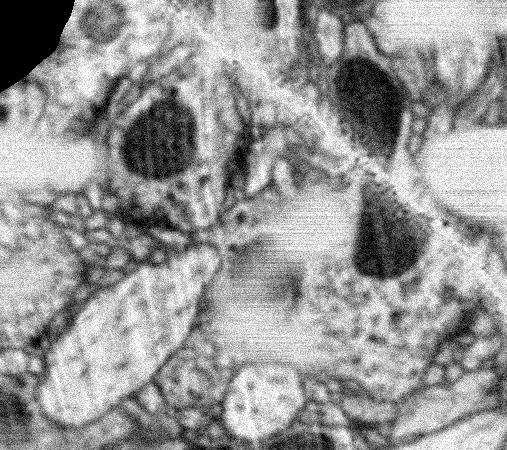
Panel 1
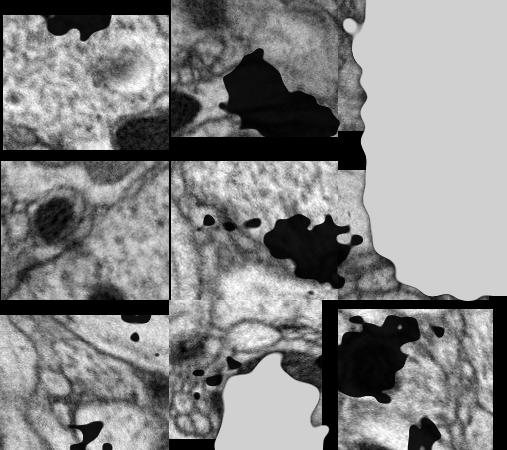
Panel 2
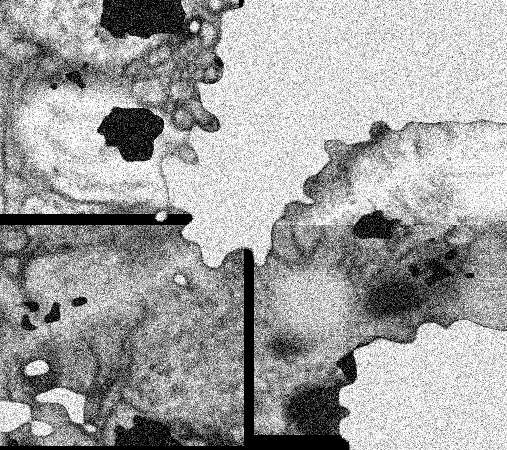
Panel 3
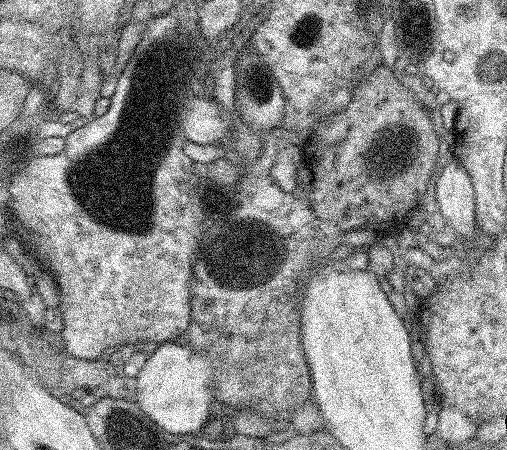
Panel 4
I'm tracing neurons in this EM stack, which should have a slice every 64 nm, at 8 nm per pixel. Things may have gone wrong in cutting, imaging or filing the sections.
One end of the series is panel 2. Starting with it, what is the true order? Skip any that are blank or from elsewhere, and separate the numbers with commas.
2, 3, 1, 4

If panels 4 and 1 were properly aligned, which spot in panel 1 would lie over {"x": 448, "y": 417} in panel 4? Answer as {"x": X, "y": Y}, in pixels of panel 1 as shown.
{"x": 17, "y": 352}

